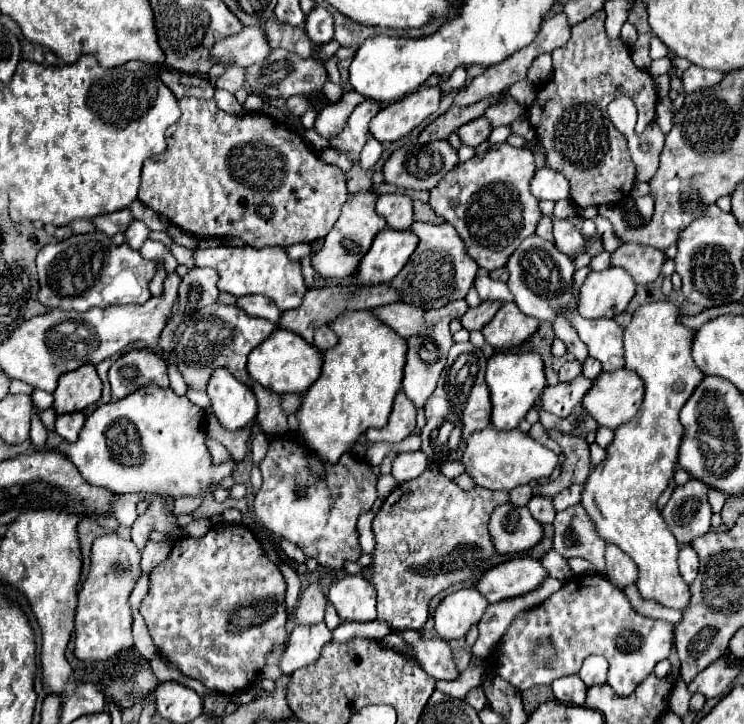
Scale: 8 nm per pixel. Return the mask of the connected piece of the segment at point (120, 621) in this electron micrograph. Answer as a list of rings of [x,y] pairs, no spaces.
[[[117,534],[99,536],[91,548],[91,570],[79,590],[75,620],[75,656],[83,662],[111,660],[123,650],[133,648],[129,596],[141,578],[141,554],[131,540]]]

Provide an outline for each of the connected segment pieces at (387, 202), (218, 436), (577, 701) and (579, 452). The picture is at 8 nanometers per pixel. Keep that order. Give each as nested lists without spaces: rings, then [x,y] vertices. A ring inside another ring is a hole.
[[[381,194],[377,198],[377,214],[381,214],[387,220],[389,228],[411,230],[413,198],[403,194]]]
[[[213,414],[207,416],[207,434],[209,434],[211,438],[215,438],[217,442],[221,442],[235,460],[243,460],[243,458],[245,458],[249,432],[251,432],[251,426],[249,426],[249,428],[243,428],[243,430],[237,430],[237,432],[229,432],[229,430],[225,430],[225,428],[217,422],[217,418],[215,418]]]
[[[577,674],[555,680],[551,684],[551,688],[553,688],[555,698],[559,702],[563,702],[563,704],[573,704],[573,706],[583,706],[585,704],[587,686],[585,686],[585,682]]]
[[[549,430],[549,438],[553,438],[563,452],[563,464],[561,464],[561,474],[555,482],[539,484],[535,488],[535,494],[543,496],[557,496],[561,490],[573,486],[573,484],[583,484],[589,478],[591,472],[591,462],[589,462],[589,444],[585,438],[579,436],[569,436],[559,430]]]

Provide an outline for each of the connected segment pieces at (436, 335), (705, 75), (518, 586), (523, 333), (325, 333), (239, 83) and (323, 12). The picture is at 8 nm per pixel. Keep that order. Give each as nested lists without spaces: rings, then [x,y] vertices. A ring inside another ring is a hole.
[[[455,300],[455,302],[449,302],[447,306],[443,306],[439,310],[429,310],[429,312],[425,312],[425,326],[427,326],[429,334],[413,336],[407,340],[407,362],[405,362],[405,376],[403,376],[403,392],[407,394],[407,398],[413,400],[413,404],[417,408],[421,408],[425,404],[425,400],[433,394],[433,390],[437,386],[437,378],[445,368],[447,352],[453,346],[449,322],[453,318],[461,318],[467,310],[469,310],[469,306],[465,300]]]
[[[689,66],[685,72],[683,72],[683,86],[684,93],[680,94],[679,97],[672,102],[673,109],[676,112],[678,108],[675,109],[675,105],[681,107],[681,99],[683,100],[685,96],[695,92],[695,90],[701,90],[701,88],[711,88],[715,84],[719,84],[723,78],[723,74],[719,70],[705,70],[701,66]]]
[[[525,556],[511,558],[485,570],[485,574],[477,580],[475,588],[487,598],[489,604],[493,604],[505,598],[527,594],[535,590],[545,578],[547,572],[541,566],[541,562]]]
[[[507,302],[481,332],[485,342],[493,348],[513,348],[525,342],[537,330],[537,326],[539,322],[535,318],[521,314],[515,302]]]
[[[321,326],[321,328],[315,330],[313,344],[315,344],[317,348],[321,348],[323,352],[329,350],[329,348],[333,348],[337,342],[339,342],[339,338],[337,338],[337,334],[335,334],[329,326]]]
[[[227,66],[225,72],[217,78],[217,90],[227,90],[227,92],[237,92],[245,84],[245,68],[239,66]]]
[[[317,6],[309,16],[307,16],[307,34],[315,44],[327,44],[333,38],[333,16],[329,14],[327,8]]]

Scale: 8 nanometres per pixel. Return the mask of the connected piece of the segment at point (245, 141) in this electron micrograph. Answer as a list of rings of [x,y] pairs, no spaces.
[[[181,98],[179,100],[181,106],[181,118],[167,128],[165,138],[167,138],[167,150],[145,160],[143,164],[143,172],[141,172],[141,188],[139,188],[139,200],[155,210],[157,214],[169,218],[175,226],[179,226],[181,230],[187,230],[189,234],[195,234],[199,238],[241,238],[245,244],[253,246],[253,248],[265,248],[265,246],[291,246],[291,244],[299,244],[299,242],[313,242],[317,238],[323,238],[333,224],[337,222],[339,214],[341,214],[341,206],[347,202],[349,192],[345,186],[345,174],[337,168],[337,166],[329,166],[323,160],[319,160],[303,142],[303,138],[293,132],[287,124],[277,122],[275,118],[269,118],[267,114],[259,114],[259,112],[247,112],[241,116],[235,114],[227,114],[223,110],[217,108],[215,100],[201,100],[201,98]]]

